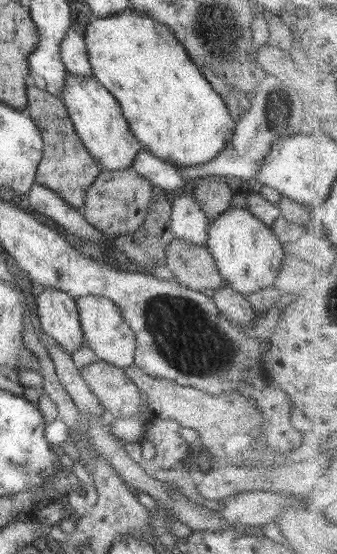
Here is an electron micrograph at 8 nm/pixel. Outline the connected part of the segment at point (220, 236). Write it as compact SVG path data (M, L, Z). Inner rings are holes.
M228 205L224 213L209 221L206 229L207 246L224 286L244 297L273 285L283 256L287 254L269 226L258 221L245 208Z

